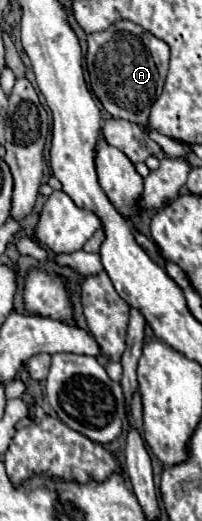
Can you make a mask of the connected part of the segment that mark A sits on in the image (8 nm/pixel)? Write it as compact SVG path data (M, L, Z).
M119 20L103 32L87 36L87 72L91 88L113 118L147 126L149 110L159 98L169 66L169 46L129 20Z

